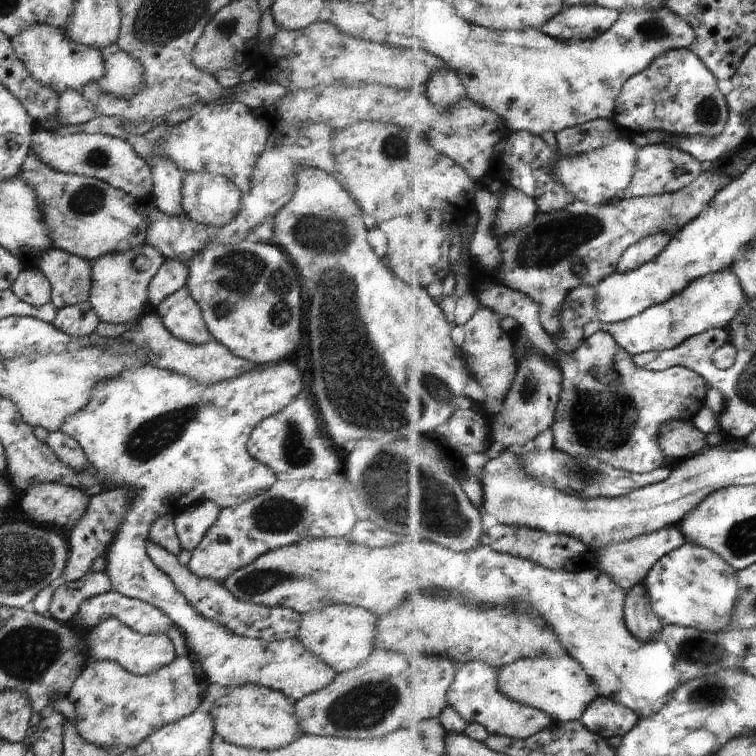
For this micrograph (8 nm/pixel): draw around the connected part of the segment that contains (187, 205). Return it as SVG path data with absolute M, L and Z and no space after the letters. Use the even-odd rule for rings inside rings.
M186 172L182 174L180 206L188 218L206 226L226 226L240 210L241 192L228 178L210 173Z

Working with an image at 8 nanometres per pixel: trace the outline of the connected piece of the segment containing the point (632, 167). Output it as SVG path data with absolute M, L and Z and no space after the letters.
M621 138L614 144L604 146L590 154L574 154L574 156L560 155L556 166L556 174L576 196L577 200L602 206L605 204L619 203L624 199L624 194L632 186L632 180L640 172L639 147L632 139Z

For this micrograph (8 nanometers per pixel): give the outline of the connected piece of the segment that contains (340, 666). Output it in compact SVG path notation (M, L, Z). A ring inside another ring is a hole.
M328 605L301 615L296 640L337 673L354 670L366 662L374 648L376 615L362 607Z

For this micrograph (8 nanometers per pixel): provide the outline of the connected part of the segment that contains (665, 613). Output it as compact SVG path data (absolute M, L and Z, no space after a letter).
M686 542L684 546L660 560L647 574L645 584L648 586L648 598L665 625L682 625L714 633L731 628L732 618L736 618L736 610L740 606L740 594L744 590L740 586L739 571L736 567L726 562L716 551L691 542Z

